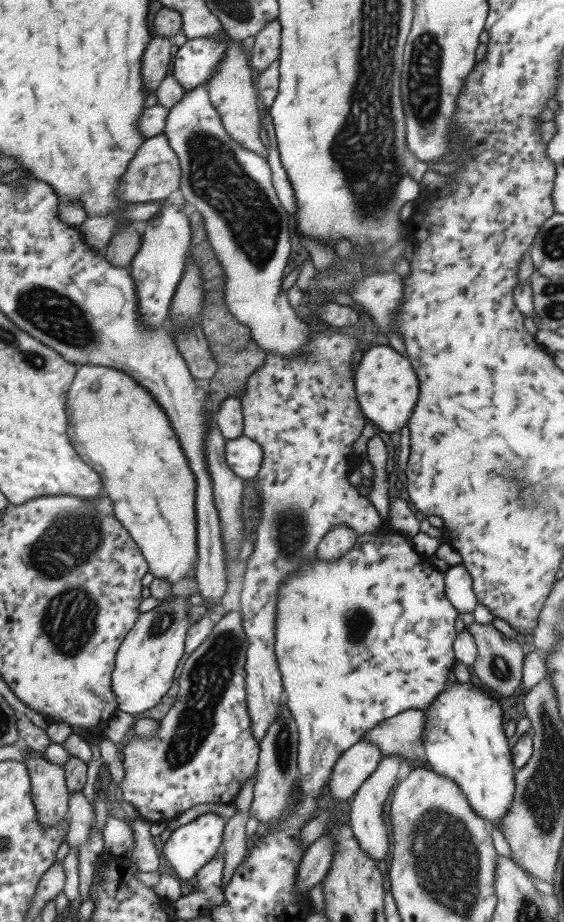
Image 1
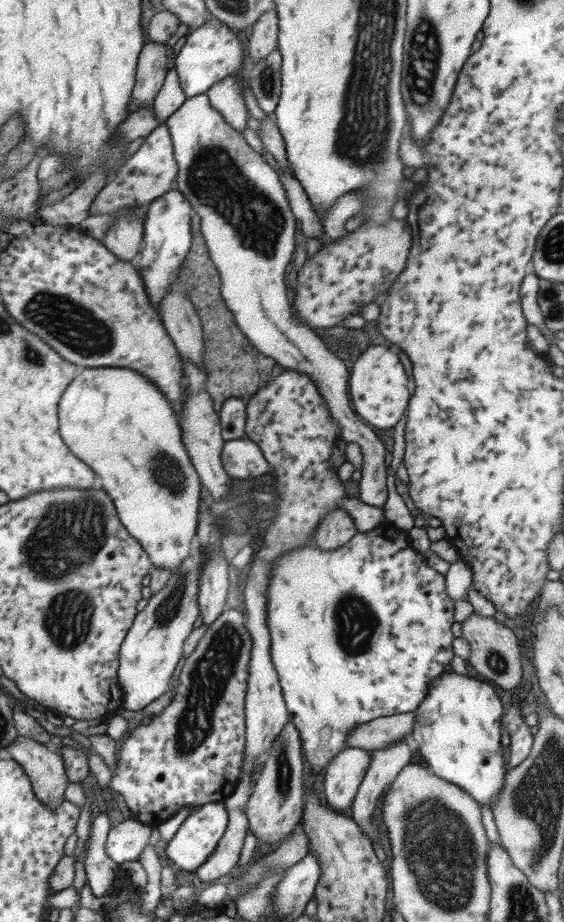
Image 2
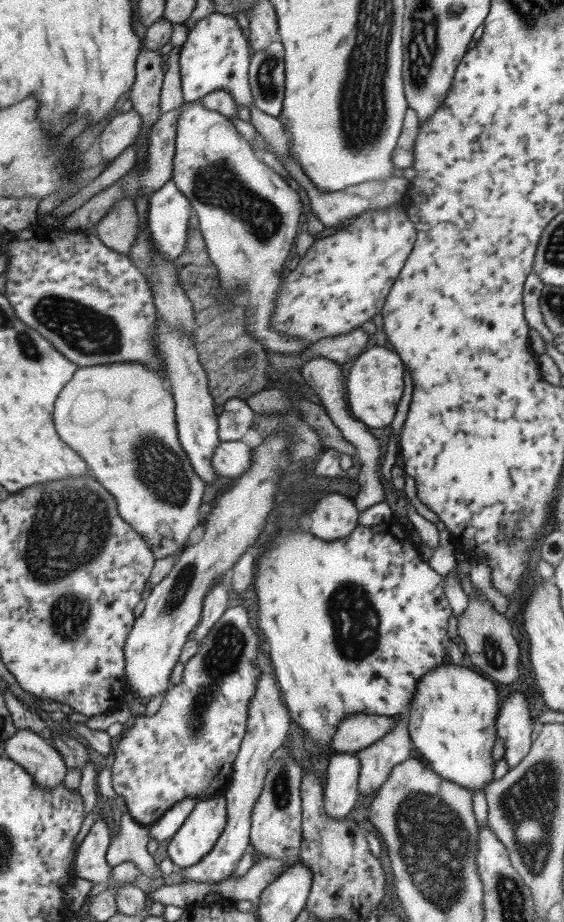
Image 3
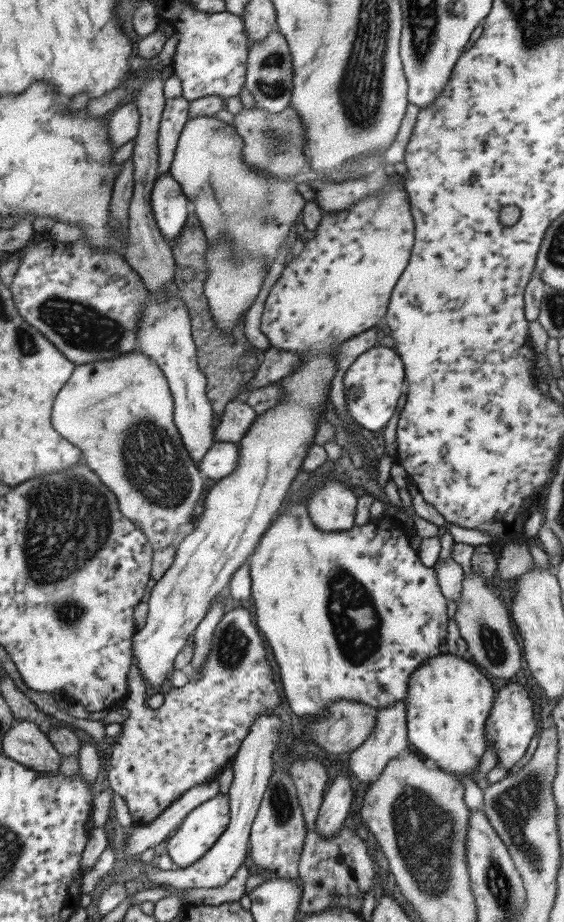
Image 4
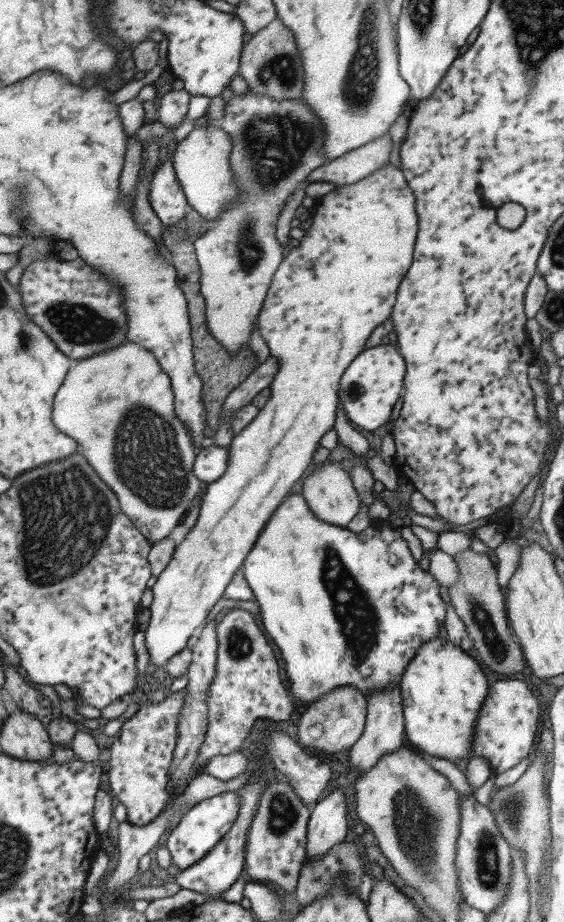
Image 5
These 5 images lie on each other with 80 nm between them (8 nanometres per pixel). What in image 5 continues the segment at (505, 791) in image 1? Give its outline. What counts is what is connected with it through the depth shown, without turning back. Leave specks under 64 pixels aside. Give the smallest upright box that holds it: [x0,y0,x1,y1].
[398,637,487,759]

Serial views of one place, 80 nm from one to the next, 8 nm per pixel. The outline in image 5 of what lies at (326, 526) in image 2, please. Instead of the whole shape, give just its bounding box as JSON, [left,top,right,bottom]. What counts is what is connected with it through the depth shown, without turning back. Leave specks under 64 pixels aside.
[301,461,360,527]

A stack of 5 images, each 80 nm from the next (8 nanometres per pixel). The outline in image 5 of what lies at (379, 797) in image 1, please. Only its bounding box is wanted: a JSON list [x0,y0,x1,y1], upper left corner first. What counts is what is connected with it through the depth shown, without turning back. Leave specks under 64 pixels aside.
[349,686,403,771]

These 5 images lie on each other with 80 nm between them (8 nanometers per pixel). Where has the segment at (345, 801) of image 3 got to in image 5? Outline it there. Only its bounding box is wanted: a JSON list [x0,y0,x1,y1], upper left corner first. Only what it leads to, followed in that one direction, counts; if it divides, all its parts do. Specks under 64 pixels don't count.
[306,789,347,860]

